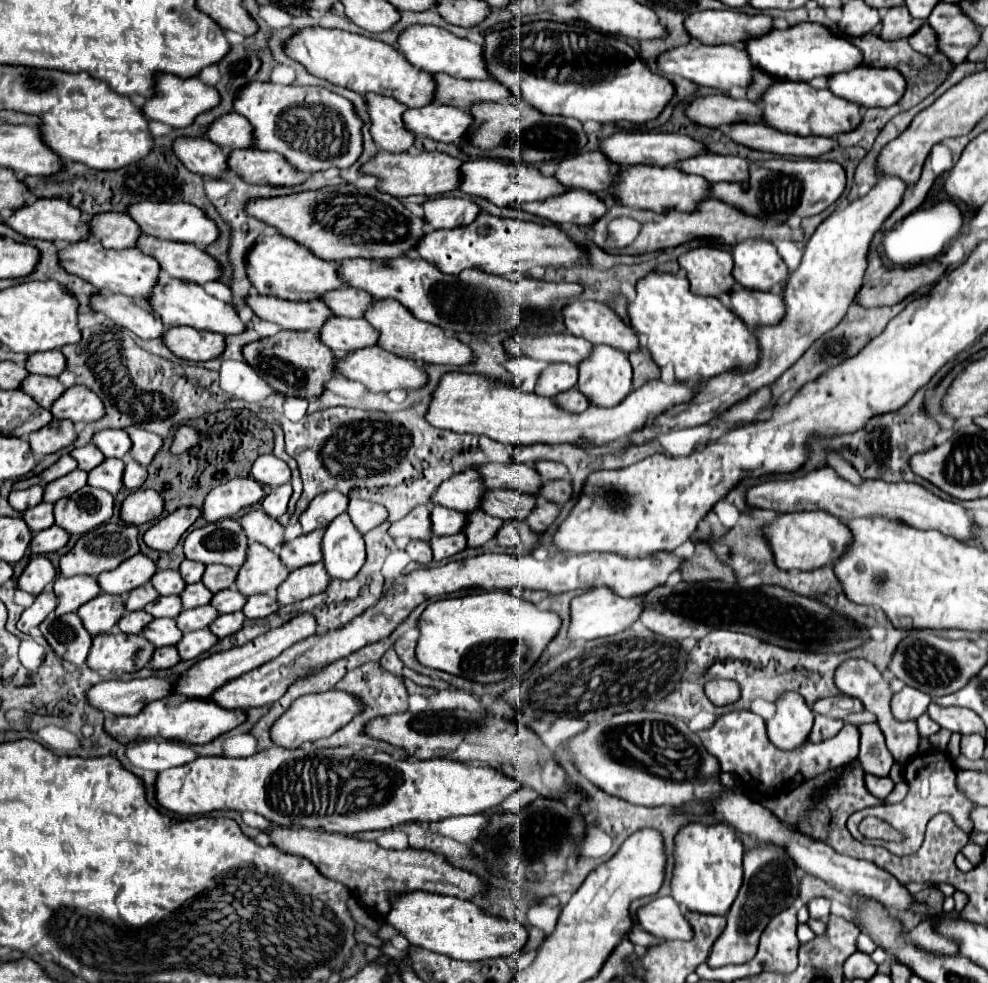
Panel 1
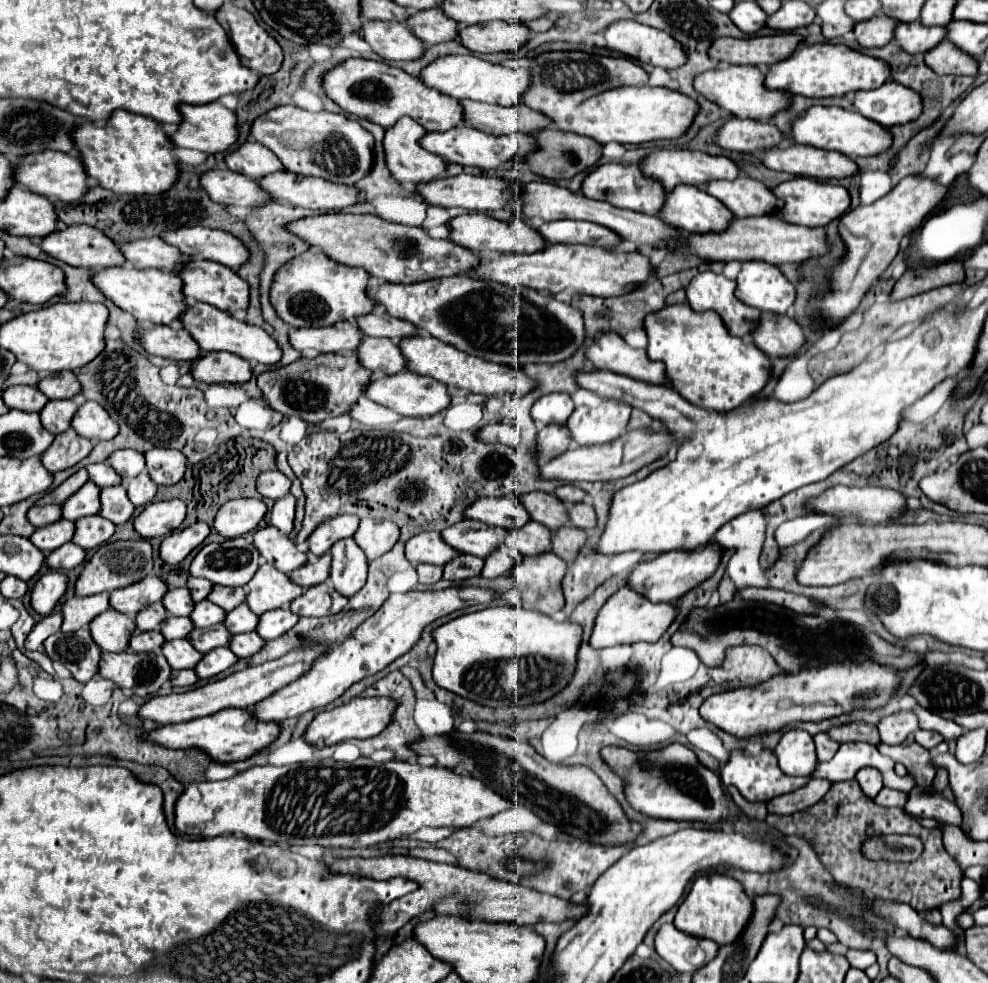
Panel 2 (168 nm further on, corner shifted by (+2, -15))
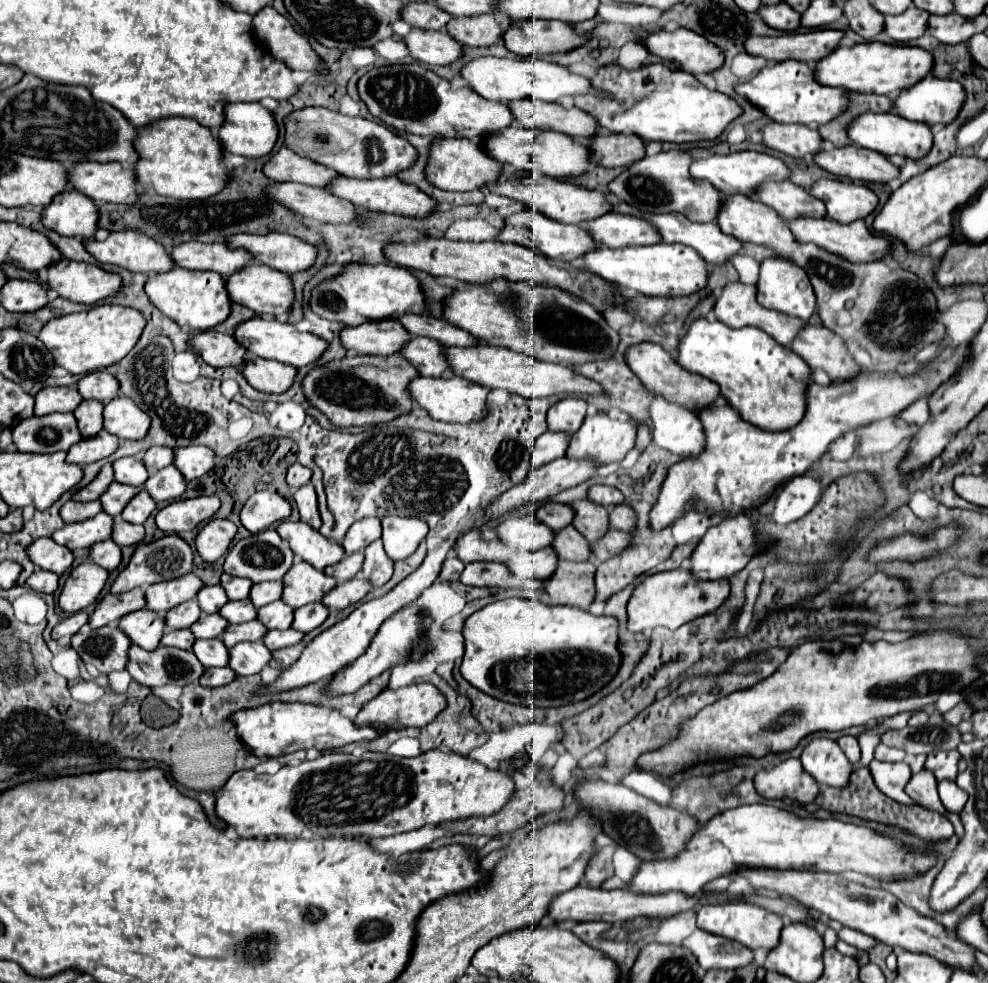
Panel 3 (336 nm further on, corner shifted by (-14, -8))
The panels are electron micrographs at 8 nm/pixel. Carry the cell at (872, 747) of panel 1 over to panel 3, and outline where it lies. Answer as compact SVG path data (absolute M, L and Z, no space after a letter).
M872 760L870 762L870 772L874 776L876 786L880 788L882 794L886 794L888 798L900 802L900 804L916 804L906 792L904 786L910 780L910 768L908 764L892 764L892 762L878 762Z

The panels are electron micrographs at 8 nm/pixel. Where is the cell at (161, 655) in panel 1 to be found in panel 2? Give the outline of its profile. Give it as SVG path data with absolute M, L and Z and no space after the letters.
M172 671L172 685L174 687L192 687L198 681L196 671Z

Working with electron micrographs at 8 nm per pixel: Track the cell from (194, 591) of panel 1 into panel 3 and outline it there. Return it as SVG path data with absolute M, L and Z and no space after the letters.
M230 600L220 608L220 616L224 616L230 624L240 624L256 618L256 608L250 600Z

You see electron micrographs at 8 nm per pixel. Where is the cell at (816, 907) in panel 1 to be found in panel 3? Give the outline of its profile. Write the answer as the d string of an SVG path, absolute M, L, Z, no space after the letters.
M842 928L838 932L838 938L852 944L852 946L856 946L856 948L860 948L860 950L868 950L868 948L872 948L876 944L876 940L872 936L866 936L864 932L852 930L852 928Z

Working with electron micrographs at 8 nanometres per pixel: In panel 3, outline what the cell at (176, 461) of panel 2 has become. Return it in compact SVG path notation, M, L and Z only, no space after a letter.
M186 446L174 450L174 466L186 480L204 476L214 466L214 452L208 446Z

